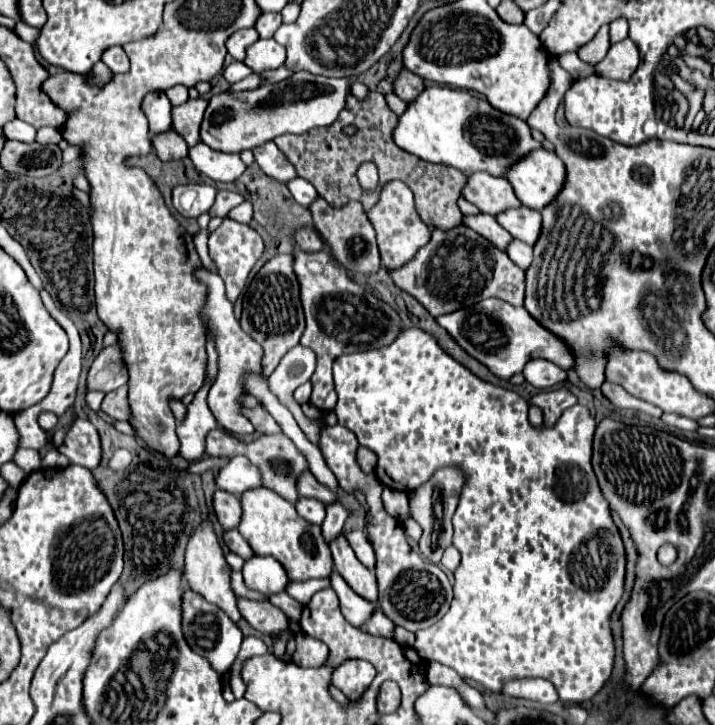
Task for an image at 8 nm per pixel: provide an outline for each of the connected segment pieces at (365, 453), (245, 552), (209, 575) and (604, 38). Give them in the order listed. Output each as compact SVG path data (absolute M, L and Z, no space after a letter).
M361 447L361 449L357 451L357 459L359 459L359 465L361 465L361 469L363 469L363 471L367 471L367 473L373 473L373 471L375 471L377 455L373 455L373 453L371 453L371 449Z
M237 529L225 531L223 539L225 539L227 547L229 547L233 553L237 553L239 557L249 559L249 557L253 557L253 555L255 555L255 553L253 553L253 549L251 549L251 545L249 545L249 543L243 539L243 535L241 535Z
M205 515L203 521L197 525L197 529L193 531L189 543L187 543L187 551L185 551L185 577L187 583L193 591L201 593L207 601L215 603L217 607L221 607L235 623L239 621L239 609L237 609L237 595L231 589L231 567L225 561L225 551L219 543L219 537L213 529L211 519Z
M605 23L597 31L597 35L577 51L577 55L589 65L597 65L607 55L607 49L609 49L609 23Z

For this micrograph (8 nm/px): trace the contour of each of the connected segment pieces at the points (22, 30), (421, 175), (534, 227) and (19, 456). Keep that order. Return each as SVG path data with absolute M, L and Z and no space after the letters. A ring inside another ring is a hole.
M19 21L17 25L15 25L15 33L23 39L23 41L27 41L27 43L31 43L31 45L35 45L37 43L37 33L39 33L39 29L35 29L35 27L31 27L31 25L27 25L27 23L23 23L23 21Z
M371 91L365 101L357 101L355 97L351 97L335 123L327 127L311 129L303 135L281 135L279 139L275 139L275 143L287 155L287 159L295 165L299 177L307 179L317 189L319 197L323 197L335 209L347 205L353 199L359 199L363 203L365 213L369 213L369 209L375 207L375 203L379 201L379 193L383 185L391 179L399 179L413 191L417 213L423 219L423 223L427 223L429 227L443 229L443 231L451 231L463 225L463 213L457 201L461 197L463 187L467 185L467 175L447 165L427 163L399 149L393 141L393 131L397 123L399 123L399 117L389 109L385 97L381 93ZM349 123L357 125L357 133L353 137L347 137L341 131ZM365 161L373 161L379 169L379 185L371 193L363 191L357 183L357 169Z
M519 207L515 211L505 211L503 215L497 217L497 221L519 241L527 243L527 245L535 245L541 229L543 229L543 221L541 221L541 213L539 211L531 211L527 207Z
M19 449L15 453L15 463L29 475L31 471L41 467L41 455L35 449Z

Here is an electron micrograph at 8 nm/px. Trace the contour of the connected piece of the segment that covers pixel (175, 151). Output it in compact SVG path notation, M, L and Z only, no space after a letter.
M167 131L163 135L153 137L153 149L161 161L173 161L173 159L185 159L187 157L187 143L183 137L175 131Z

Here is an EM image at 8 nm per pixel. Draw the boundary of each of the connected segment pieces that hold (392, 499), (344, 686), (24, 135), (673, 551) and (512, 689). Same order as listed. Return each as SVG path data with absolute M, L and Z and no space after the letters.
M385 487L381 498L385 510L389 511L391 515L395 515L397 520L402 520L402 523L404 523L405 519L409 517L409 507L407 507L407 493Z
M347 659L341 665L337 665L331 673L333 685L341 689L349 701L359 701L373 679L375 679L375 667L359 659Z
M11 119L5 127L3 127L7 139L17 139L17 141L35 141L35 127L21 121L21 119Z
M665 545L658 550L657 558L664 566L669 566L677 558L677 549L673 545Z
M521 679L519 683L507 683L507 691L503 695L529 699L529 701L545 703L545 705L559 701L555 685L547 679Z

